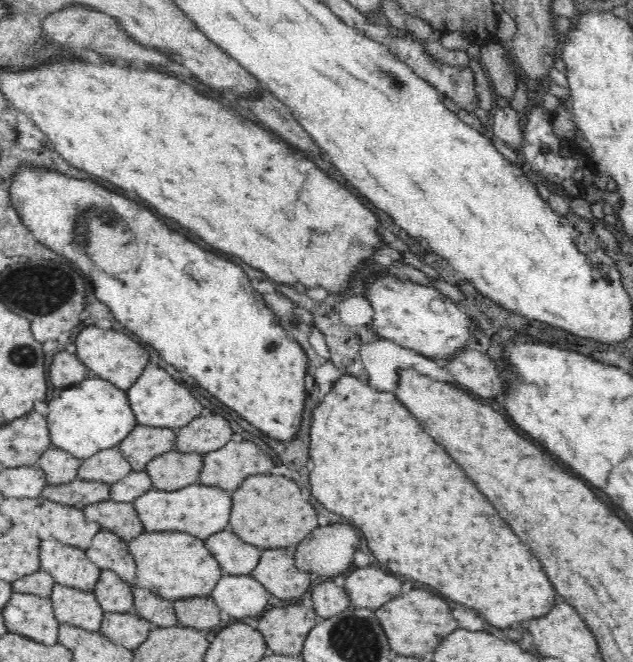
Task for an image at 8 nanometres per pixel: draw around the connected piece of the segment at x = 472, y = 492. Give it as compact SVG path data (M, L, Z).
M341 375L336 380L334 388L328 392L328 396L324 396L322 404L312 414L312 428L310 428L310 458L314 462L314 468L310 472L312 496L320 504L324 504L326 510L330 510L334 514L344 514L350 520L350 524L356 526L364 534L372 554L390 572L410 576L422 584L432 586L444 598L450 598L452 602L458 602L468 608L474 608L476 612L482 612L482 616L490 624L496 624L496 628L506 628L512 622L538 618L538 616L550 612L556 602L554 600L556 592L554 592L550 580L546 578L540 562L530 554L530 548L526 544L522 544L518 540L518 536L514 536L512 528L498 516L498 512L494 512L494 506L486 500L486 496L482 496L478 486L462 472L462 468L458 468L458 464L454 464L454 460L450 460L450 456L446 456L446 452L442 452L442 448L438 448L438 444L434 444L434 440L430 440L430 436L426 436L426 432L422 432L422 428L418 428L418 420L410 412L406 412L406 408L402 408L402 404L398 404L398 400L394 400L394 396L388 392L374 390L364 380L359 380L354 376Z

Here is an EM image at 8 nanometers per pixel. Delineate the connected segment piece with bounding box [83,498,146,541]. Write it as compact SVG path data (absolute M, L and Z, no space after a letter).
M110 498L86 505L83 515L88 521L98 523L102 530L113 532L126 541L146 532L132 502L116 502Z

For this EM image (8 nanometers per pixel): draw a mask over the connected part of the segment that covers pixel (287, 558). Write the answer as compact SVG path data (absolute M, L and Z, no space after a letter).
M293 548L264 549L259 554L258 564L251 574L271 595L285 600L306 595L310 590L310 575L300 570L294 562Z

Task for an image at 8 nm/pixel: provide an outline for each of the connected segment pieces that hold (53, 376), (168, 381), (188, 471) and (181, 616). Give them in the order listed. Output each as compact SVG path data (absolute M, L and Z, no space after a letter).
M59 351L51 360L48 382L56 389L68 389L87 380L88 371L76 354Z
M148 362L136 384L126 390L128 404L134 412L138 425L154 428L178 429L199 418L204 406L192 396L190 388L174 380L166 370L156 363Z
M171 451L148 461L143 470L150 478L151 488L159 491L174 491L193 483L202 469L203 456L199 453Z
M210 596L190 597L172 601L176 618L184 627L192 627L199 631L219 627L226 618L220 607Z

